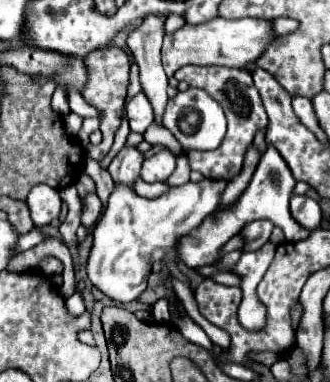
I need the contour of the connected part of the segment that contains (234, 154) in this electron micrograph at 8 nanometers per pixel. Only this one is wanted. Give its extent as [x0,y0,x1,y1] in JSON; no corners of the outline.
[175,66,267,180]

